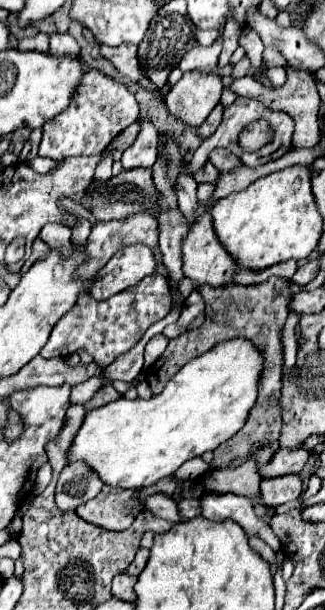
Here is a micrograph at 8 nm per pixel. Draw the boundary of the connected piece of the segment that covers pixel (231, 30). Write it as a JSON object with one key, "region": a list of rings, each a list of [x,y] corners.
{"region":[[[229,20],[229,22],[225,24],[223,36],[221,36],[221,38],[223,38],[223,52],[221,52],[221,56],[219,56],[219,66],[221,66],[221,68],[229,64],[231,54],[237,50],[237,38],[239,38],[241,30],[243,30],[243,26],[237,24],[237,22],[231,22],[231,20]]]}

